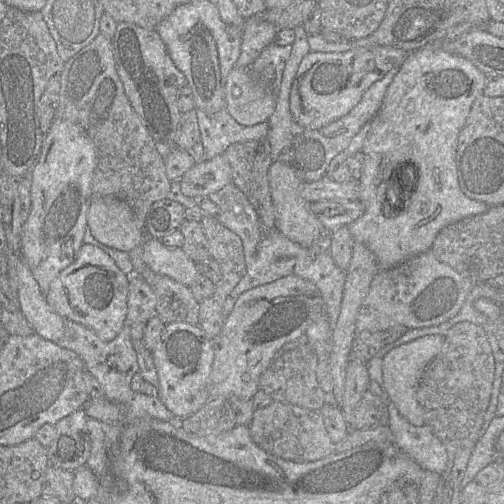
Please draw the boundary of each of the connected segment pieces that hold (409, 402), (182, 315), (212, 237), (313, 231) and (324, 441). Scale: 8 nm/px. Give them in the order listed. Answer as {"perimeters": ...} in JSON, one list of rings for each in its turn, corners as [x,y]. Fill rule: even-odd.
{"perimeters":[[[[427,335],[394,348],[383,359],[383,387],[388,400],[414,426],[426,425],[425,411],[417,397],[418,386],[424,370],[440,353],[443,344],[443,336]]],[[[142,245],[129,252],[134,274],[140,275],[152,288],[156,297],[155,317],[163,323],[186,322],[198,324],[200,303],[194,298],[190,286],[183,285],[174,279],[153,272],[142,259]]],[[[216,217],[201,219],[207,237],[210,256],[220,266],[220,280],[215,284],[213,299],[221,307],[245,273],[245,259],[240,237],[222,225]]],[[[275,161],[269,169],[269,179],[276,215],[276,229],[289,240],[304,248],[310,248],[322,235],[329,232],[310,210],[309,203],[301,196],[303,181],[295,170],[282,161]]],[[[273,401],[269,406],[253,412],[249,431],[253,442],[258,447],[285,460],[312,462],[335,452],[335,444],[331,441],[323,422],[323,416],[318,410]]]]}

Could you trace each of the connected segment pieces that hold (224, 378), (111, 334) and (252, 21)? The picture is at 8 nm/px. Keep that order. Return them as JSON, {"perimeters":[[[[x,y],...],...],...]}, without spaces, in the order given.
{"perimeters":[[[[294,275],[242,293],[220,333],[212,340],[211,397],[251,399],[259,390],[261,376],[281,347],[300,338],[324,313],[325,304],[316,285]]],[[[83,244],[73,263],[51,282],[45,299],[65,320],[91,329],[102,341],[112,341],[126,323],[129,277],[101,248]]],[[[260,17],[248,18],[242,27],[241,52],[238,64],[249,66],[269,44],[274,42],[278,29]]]]}

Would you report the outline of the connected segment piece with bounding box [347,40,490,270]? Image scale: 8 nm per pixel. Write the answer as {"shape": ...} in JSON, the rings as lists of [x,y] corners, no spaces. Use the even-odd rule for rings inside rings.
{"shape":[[[436,41],[410,53],[388,87],[379,112],[370,122],[370,131],[362,148],[366,160],[358,182],[364,213],[347,227],[354,240],[364,244],[375,255],[381,270],[390,269],[431,250],[436,236],[445,227],[480,215],[490,208],[483,202],[468,198],[461,191],[456,165],[459,135],[473,103],[484,95],[488,76],[472,61],[444,50],[443,41]],[[395,170],[404,170],[404,174],[409,174],[404,187],[397,182]]]}

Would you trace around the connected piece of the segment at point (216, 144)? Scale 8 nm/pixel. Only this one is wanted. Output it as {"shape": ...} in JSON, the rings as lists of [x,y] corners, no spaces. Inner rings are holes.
{"shape":[[[197,109],[197,120],[206,160],[226,152],[234,143],[266,138],[270,128],[269,120],[253,126],[241,125],[226,109],[215,114]]]}

